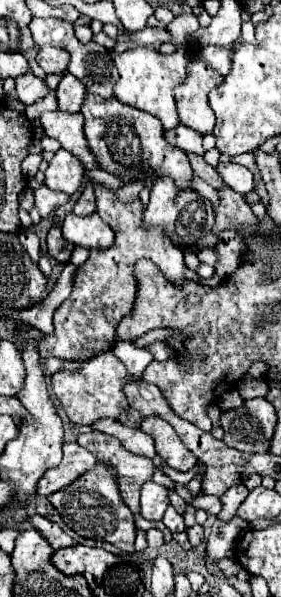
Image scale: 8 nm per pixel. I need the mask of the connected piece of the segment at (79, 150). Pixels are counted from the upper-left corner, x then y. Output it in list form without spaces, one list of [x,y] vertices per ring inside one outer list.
[[[62,110],[44,112],[40,116],[40,124],[46,136],[56,138],[64,150],[72,152],[84,164],[84,168],[96,168],[94,156],[86,146],[86,138],[82,130],[82,124],[84,124],[82,114],[66,114]]]

